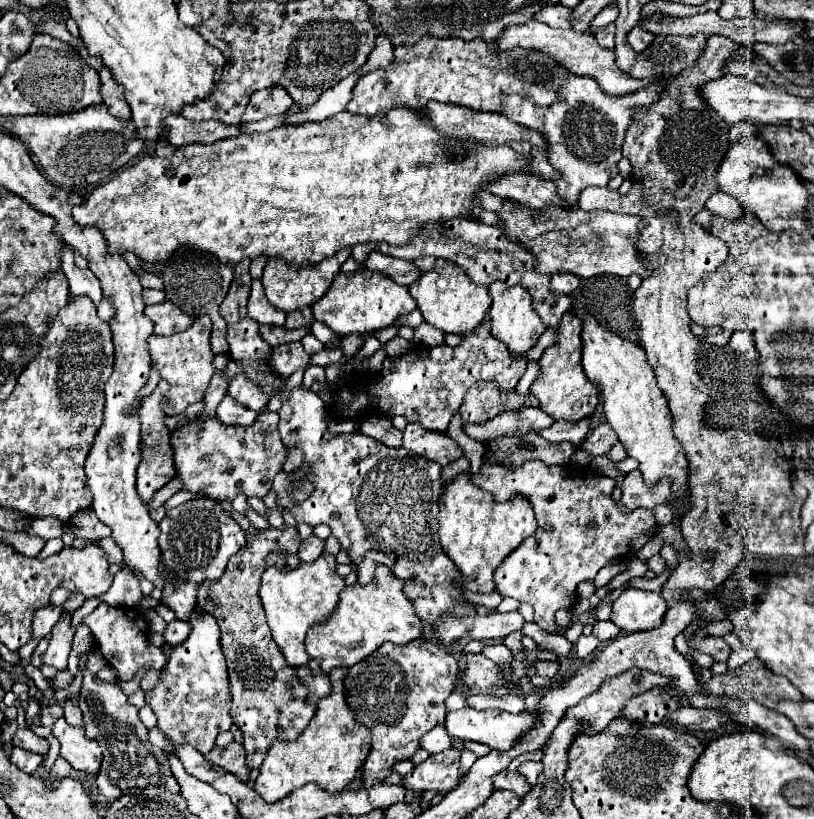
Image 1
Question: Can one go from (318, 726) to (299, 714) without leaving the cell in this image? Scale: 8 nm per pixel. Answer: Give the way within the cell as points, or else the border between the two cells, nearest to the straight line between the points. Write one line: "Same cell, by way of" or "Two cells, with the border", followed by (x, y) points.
Two cells, with the border (290, 741), (297, 740), (297, 737), (305, 730), (313, 715), (315, 715), (317, 703), (324, 697)

